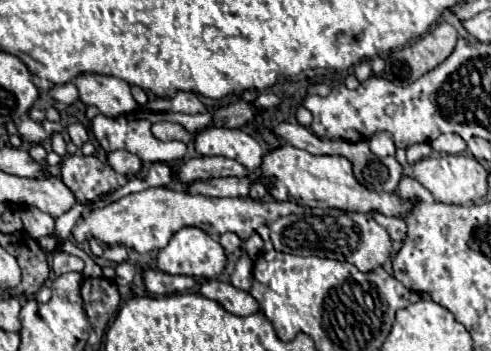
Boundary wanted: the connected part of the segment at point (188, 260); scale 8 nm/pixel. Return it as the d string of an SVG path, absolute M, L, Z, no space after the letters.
M181 228L157 254L157 268L167 274L215 278L225 268L225 252L219 242L201 228Z

